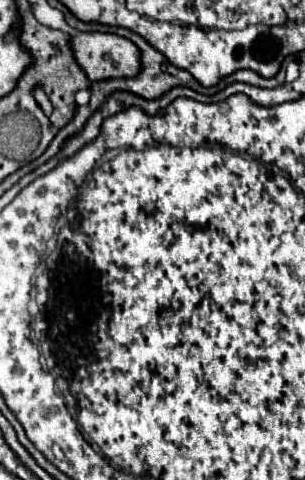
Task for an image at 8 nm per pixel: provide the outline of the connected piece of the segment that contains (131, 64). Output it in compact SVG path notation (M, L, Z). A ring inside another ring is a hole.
M76 34L72 36L72 50L76 62L92 82L108 78L134 78L134 74L142 70L142 62L138 62L138 46L116 34ZM108 48L120 50L108 56Z

